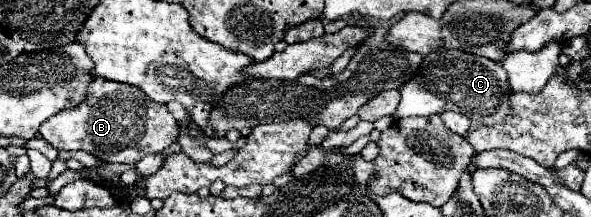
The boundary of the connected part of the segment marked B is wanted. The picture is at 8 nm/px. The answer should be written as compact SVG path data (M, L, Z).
M96 77L88 87L88 101L44 121L40 135L62 151L88 151L108 163L138 163L150 151L164 151L178 139L178 123L164 103L154 103L144 91Z

